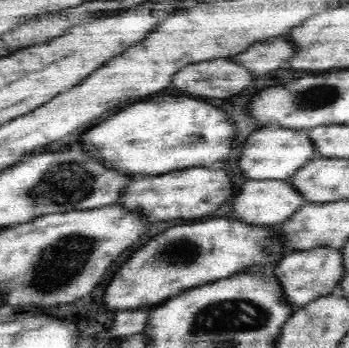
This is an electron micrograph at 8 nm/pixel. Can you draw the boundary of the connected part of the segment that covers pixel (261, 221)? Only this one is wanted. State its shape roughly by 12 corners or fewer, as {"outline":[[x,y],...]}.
{"outline":[[289,180],[244,183],[230,217],[270,226],[308,203]]}

